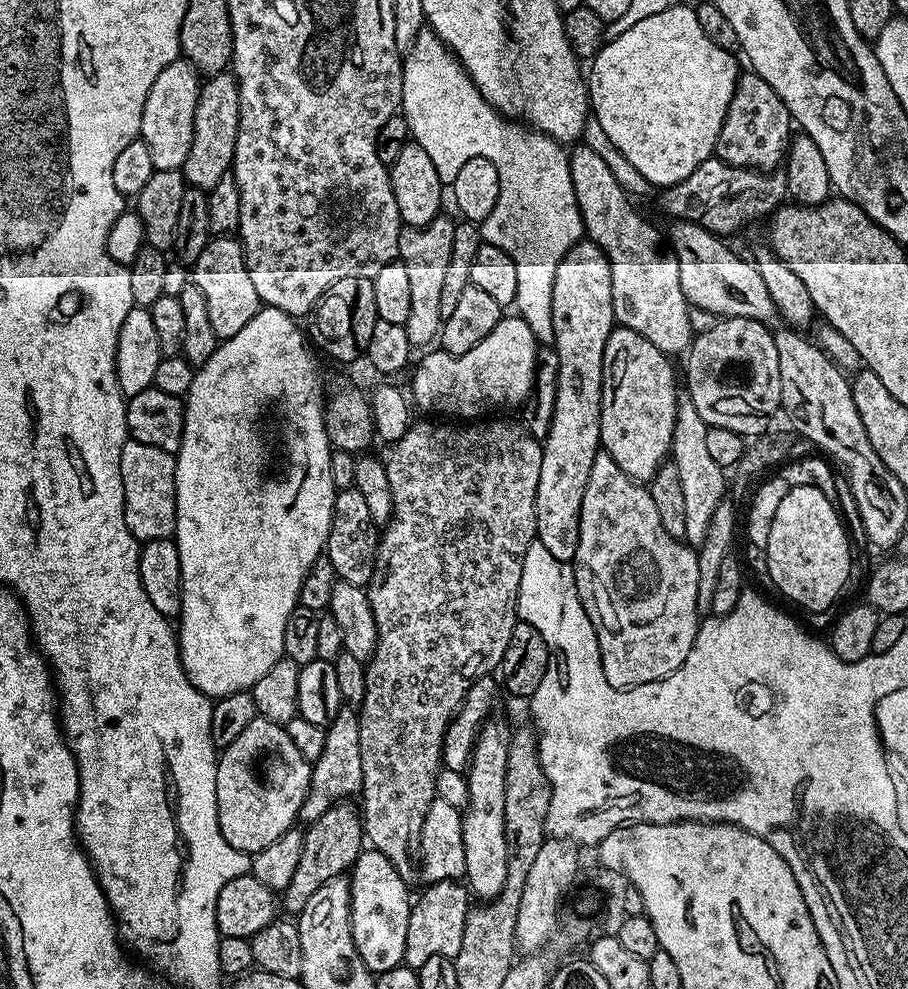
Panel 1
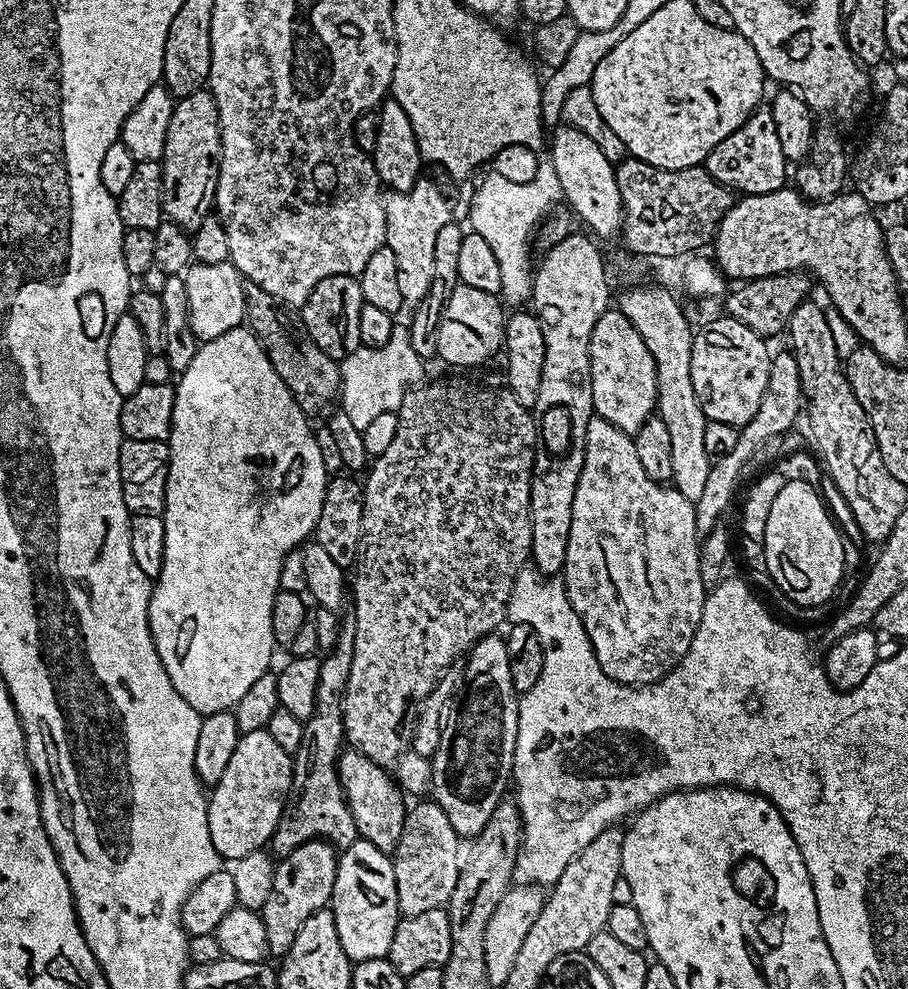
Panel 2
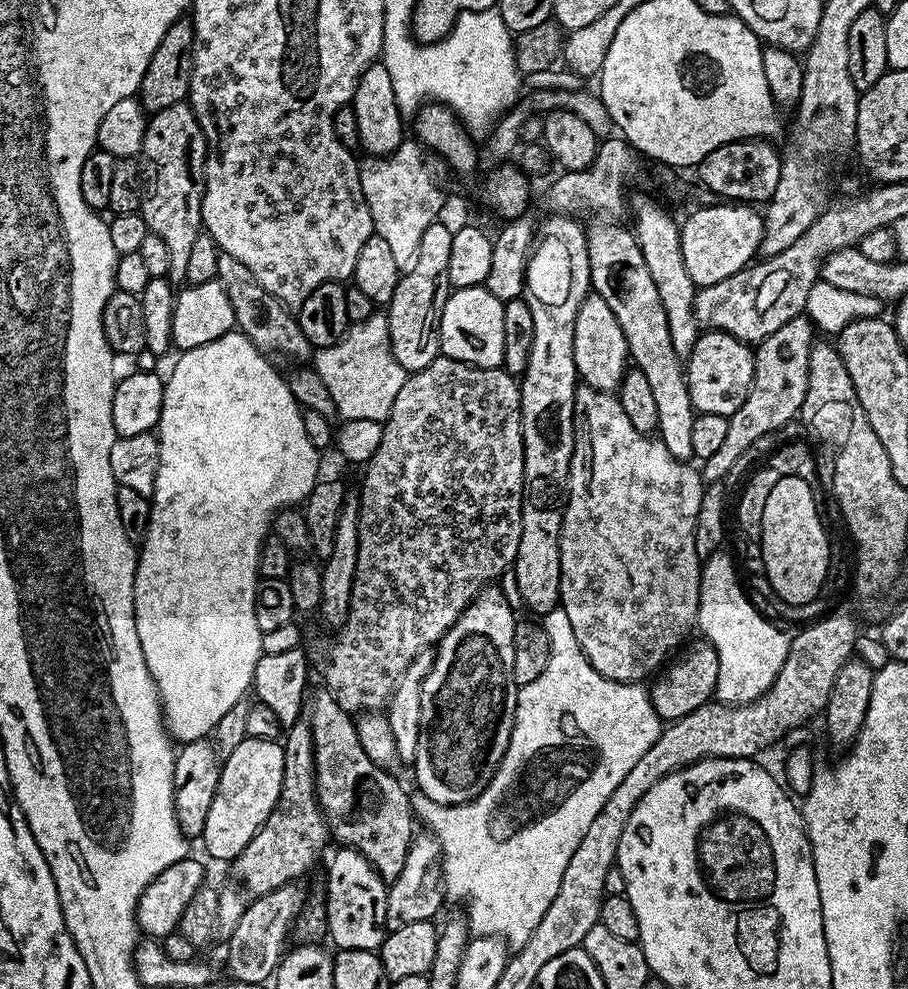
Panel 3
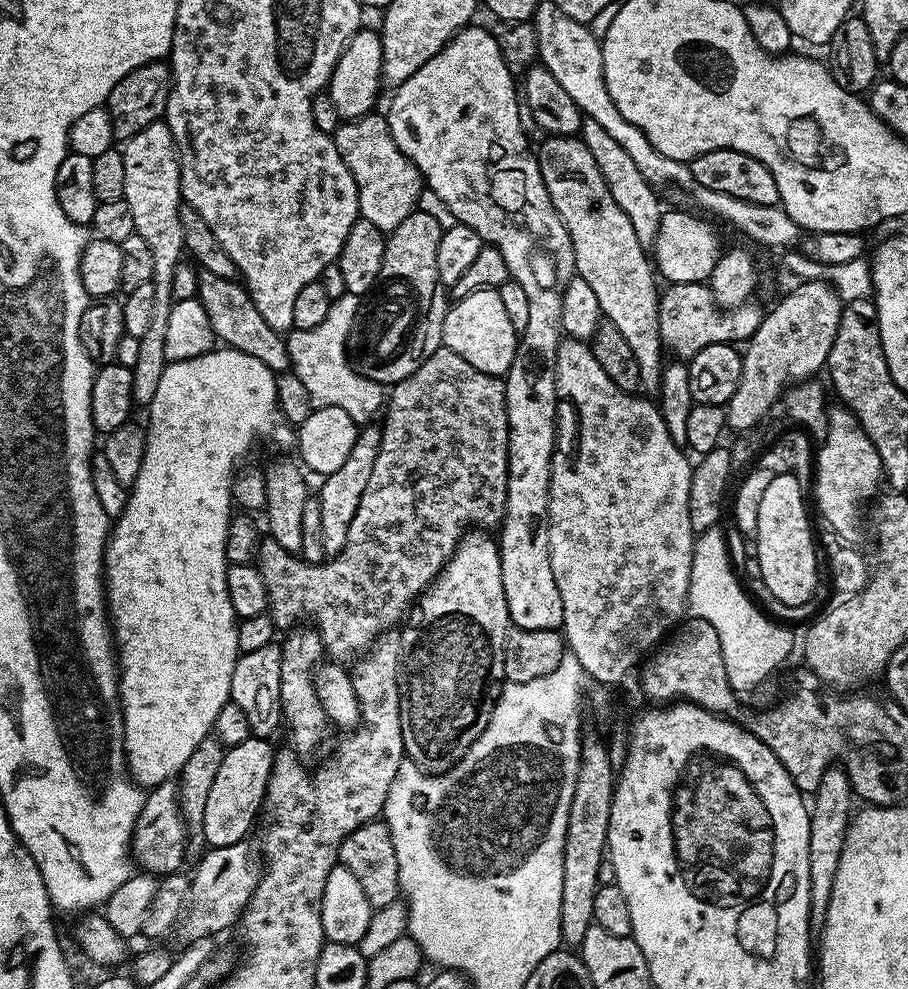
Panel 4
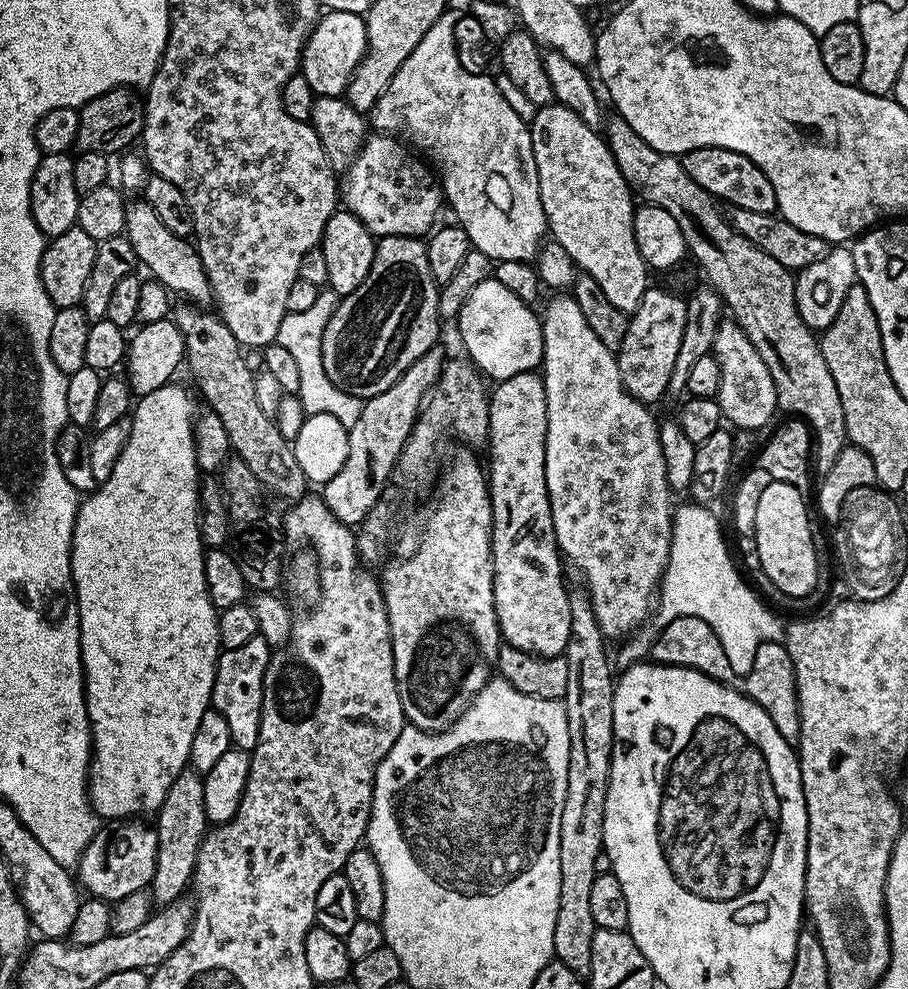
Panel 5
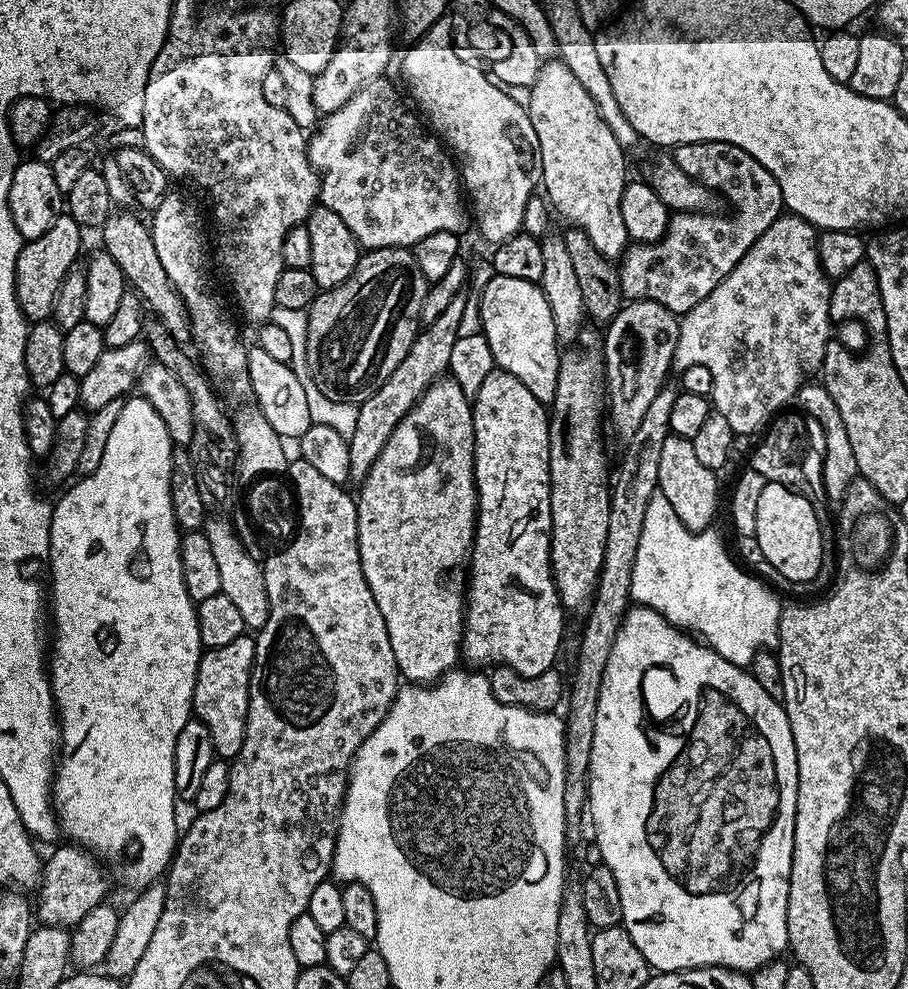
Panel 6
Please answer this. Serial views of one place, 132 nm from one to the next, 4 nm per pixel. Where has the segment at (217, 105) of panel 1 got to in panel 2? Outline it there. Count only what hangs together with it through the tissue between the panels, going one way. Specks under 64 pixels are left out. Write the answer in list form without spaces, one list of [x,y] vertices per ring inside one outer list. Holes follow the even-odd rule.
[[[201,90],[186,94],[173,103],[170,130],[166,130],[164,157],[159,162],[165,217],[182,226],[189,234],[196,232],[213,211],[220,169],[218,108],[211,92]]]

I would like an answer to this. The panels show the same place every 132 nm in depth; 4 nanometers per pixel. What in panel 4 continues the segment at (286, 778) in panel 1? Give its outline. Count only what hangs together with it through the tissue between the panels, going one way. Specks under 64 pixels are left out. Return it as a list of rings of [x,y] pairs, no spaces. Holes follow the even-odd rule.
[[[249,736],[246,742],[227,749],[222,758],[222,767],[214,778],[214,786],[206,797],[206,814],[202,818],[204,843],[208,848],[234,846],[249,834],[252,823],[257,823],[264,805],[264,796],[268,793],[270,770],[276,757],[274,748],[268,740]]]

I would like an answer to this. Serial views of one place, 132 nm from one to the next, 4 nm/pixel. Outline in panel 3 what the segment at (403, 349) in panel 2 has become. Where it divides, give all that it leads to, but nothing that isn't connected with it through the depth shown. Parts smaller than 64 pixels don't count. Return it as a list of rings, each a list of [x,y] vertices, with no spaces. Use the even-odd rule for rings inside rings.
[[[380,310],[373,311],[372,316],[362,322],[352,324],[336,344],[319,349],[314,356],[314,367],[334,400],[337,413],[345,421],[387,420],[390,406],[394,406],[394,398],[398,398],[398,390],[402,390],[406,379],[404,367],[392,353],[388,317]]]

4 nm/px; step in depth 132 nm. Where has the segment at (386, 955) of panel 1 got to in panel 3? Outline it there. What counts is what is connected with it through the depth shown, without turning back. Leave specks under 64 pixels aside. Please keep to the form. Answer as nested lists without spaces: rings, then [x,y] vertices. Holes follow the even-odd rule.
[[[353,848],[335,849],[328,864],[328,900],[326,899],[326,932],[332,935],[337,949],[379,949],[386,935],[384,911],[388,901],[389,885]]]

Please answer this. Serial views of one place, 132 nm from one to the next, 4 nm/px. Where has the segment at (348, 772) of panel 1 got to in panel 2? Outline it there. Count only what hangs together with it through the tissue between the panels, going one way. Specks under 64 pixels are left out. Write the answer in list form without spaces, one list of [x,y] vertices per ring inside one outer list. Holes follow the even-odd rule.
[[[341,623],[338,642],[333,648],[327,649],[320,660],[318,670],[318,694],[314,694],[314,712],[310,718],[304,721],[304,733],[302,734],[302,746],[298,746],[296,755],[292,757],[292,790],[290,799],[284,805],[284,813],[280,816],[278,826],[274,830],[270,841],[270,848],[277,857],[289,856],[302,842],[311,840],[329,841],[333,848],[343,850],[358,838],[354,814],[350,814],[350,806],[344,797],[344,791],[338,778],[336,761],[345,747],[344,738],[344,715],[342,714],[342,702],[346,694],[346,682],[350,678],[350,662],[354,658],[354,630],[355,623]]]

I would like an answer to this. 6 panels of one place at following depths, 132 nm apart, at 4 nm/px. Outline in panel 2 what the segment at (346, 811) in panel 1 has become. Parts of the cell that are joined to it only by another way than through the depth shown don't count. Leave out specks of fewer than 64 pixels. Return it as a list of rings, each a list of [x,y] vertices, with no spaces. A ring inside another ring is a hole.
[[[322,839],[302,842],[298,850],[294,850],[277,863],[274,886],[262,909],[266,942],[273,957],[283,957],[284,953],[290,950],[294,938],[298,938],[298,930],[302,930],[310,914],[329,907],[334,890],[337,859],[337,849],[333,848],[329,841]]]

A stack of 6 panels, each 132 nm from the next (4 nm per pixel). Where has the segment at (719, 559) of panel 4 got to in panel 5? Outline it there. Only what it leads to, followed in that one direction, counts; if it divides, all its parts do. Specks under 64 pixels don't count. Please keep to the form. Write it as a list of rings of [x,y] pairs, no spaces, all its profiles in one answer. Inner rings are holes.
[[[687,502],[672,513],[672,541],[668,551],[668,565],[660,578],[658,603],[654,608],[654,620],[663,626],[679,616],[692,615],[702,618],[713,627],[729,659],[730,666],[740,677],[747,675],[754,663],[754,654],[758,646],[767,640],[779,641],[784,635],[785,625],[775,616],[777,613],[763,599],[760,600],[748,589],[746,581],[740,577],[738,569],[732,565],[732,556],[728,553],[728,544],[724,541],[724,532],[720,529],[720,520],[712,513],[711,507],[695,502]]]

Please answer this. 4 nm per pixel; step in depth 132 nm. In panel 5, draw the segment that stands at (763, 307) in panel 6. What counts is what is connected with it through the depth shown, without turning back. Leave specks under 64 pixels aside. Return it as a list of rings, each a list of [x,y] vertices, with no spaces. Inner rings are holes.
[[[735,322],[721,323],[720,329],[716,331],[712,352],[722,370],[718,399],[723,419],[729,425],[737,424],[740,428],[762,427],[778,412],[774,378],[770,378],[770,370],[766,362],[762,362],[762,354],[754,350],[750,338]]]

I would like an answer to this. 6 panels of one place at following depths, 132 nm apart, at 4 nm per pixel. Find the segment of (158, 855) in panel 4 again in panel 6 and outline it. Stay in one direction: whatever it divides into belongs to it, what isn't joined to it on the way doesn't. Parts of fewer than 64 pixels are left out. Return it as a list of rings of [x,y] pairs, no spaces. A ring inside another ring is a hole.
[[[68,846],[52,852],[42,864],[38,893],[40,901],[35,901],[34,912],[40,924],[71,929],[94,906],[105,903],[108,880],[100,869],[101,861],[83,846]]]

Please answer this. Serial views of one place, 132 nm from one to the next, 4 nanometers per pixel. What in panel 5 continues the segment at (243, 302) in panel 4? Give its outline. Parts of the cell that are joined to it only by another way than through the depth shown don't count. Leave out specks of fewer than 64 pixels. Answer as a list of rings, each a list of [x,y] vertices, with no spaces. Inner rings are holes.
[[[137,198],[133,204],[132,201],[125,203],[124,210],[126,220],[123,235],[127,236],[130,246],[134,246],[137,261],[152,271],[149,272],[151,279],[165,284],[168,291],[177,297],[184,296],[180,298],[193,306],[211,305],[214,300],[212,287],[195,247],[185,237],[170,234],[162,218],[154,214],[154,206],[150,206],[143,199]]]

